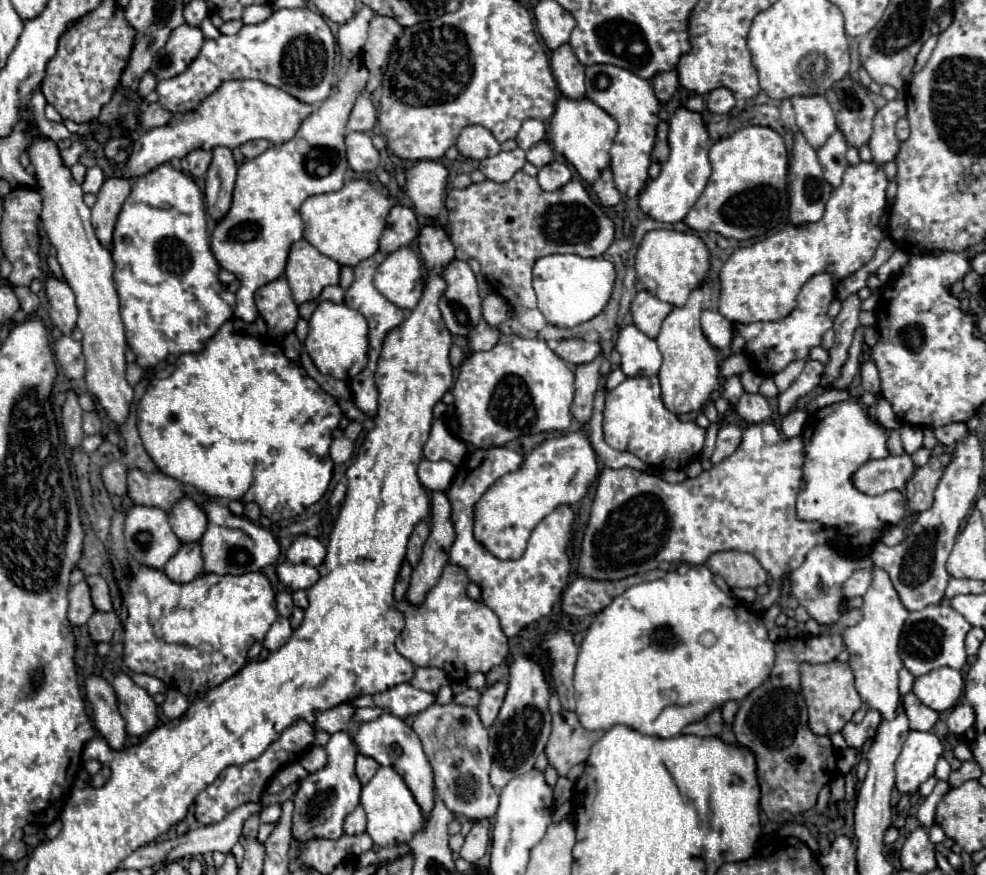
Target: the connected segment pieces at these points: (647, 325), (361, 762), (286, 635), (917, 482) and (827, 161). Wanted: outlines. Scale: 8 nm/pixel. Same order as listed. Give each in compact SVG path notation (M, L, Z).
M638 291L636 297L632 299L632 319L634 319L634 325L642 333L646 333L648 337L652 337L652 339L656 339L664 317L672 309L674 307L670 303L660 301L658 297L654 297L648 291Z
M362 753L356 757L356 775L358 775L358 779L360 779L362 785L366 785L374 777L374 773L376 773L378 767L380 765L372 757L366 757Z
M278 617L278 619L274 621L274 625L270 627L266 639L264 639L264 647L276 651L278 647L282 647L282 645L290 639L290 635L292 635L290 621L288 621L286 617Z
M950 453L939 457L930 457L924 467L918 467L912 479L906 483L906 499L912 513L920 513L930 509L934 503L934 489L944 473L944 467L950 463Z
M836 131L820 149L818 149L818 161L824 169L824 179L832 185L838 187L842 181L842 173L848 167L846 161L846 149L848 143L840 131Z

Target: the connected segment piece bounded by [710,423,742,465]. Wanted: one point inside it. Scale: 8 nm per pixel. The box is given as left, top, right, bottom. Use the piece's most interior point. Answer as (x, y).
(729, 437)

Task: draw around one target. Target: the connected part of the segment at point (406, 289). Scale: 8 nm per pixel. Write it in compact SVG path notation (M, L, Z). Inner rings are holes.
M402 247L380 263L374 275L376 289L400 309L412 309L422 295L422 265L410 247Z

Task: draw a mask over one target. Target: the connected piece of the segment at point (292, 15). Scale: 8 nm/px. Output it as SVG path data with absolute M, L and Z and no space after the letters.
M308 7L304 9L278 9L274 11L266 21L258 25L244 25L236 35L220 35L218 39L206 39L198 57L188 65L188 69L170 81L158 81L156 93L160 91L158 103L168 109L170 113L182 113L196 109L200 101L216 91L222 81L228 79L260 79L264 83L270 83L296 99L310 103L310 105L320 105L332 91L334 83L334 57L336 57L336 39L324 21L324 17Z

